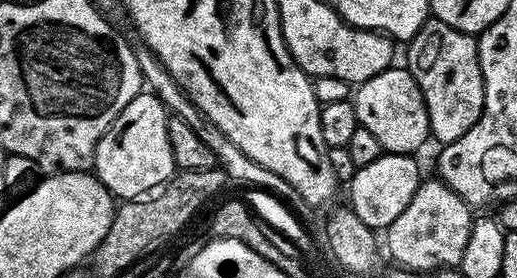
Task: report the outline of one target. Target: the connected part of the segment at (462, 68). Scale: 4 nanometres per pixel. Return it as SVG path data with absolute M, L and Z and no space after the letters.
M431 17L421 25L421 29L410 39L406 47L405 66L417 81L423 94L429 113L430 138L436 139L439 145L457 141L457 137L464 135L479 120L483 112L483 74L479 64L478 38L464 31L453 29L453 25L445 25L445 21Z

